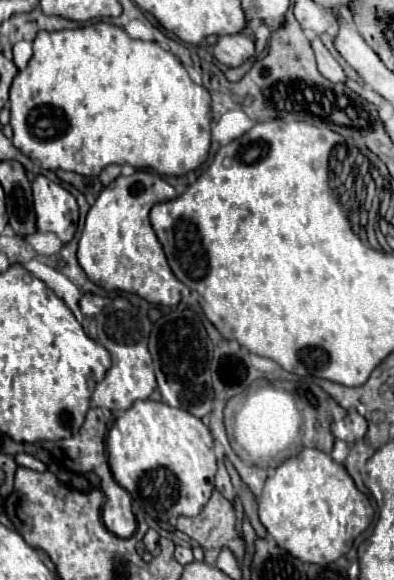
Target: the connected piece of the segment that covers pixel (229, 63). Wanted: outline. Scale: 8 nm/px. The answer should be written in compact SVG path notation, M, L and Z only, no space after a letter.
M226 35L226 37L208 37L208 45L218 61L226 67L240 67L256 55L256 45L246 35Z

